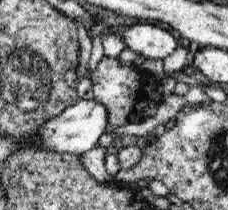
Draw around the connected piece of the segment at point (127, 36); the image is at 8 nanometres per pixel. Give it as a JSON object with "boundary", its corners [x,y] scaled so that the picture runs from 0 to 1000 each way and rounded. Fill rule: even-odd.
{"boundary":[[[662,114],[566,119],[522,167],[548,229],[636,281],[719,286],[789,205],[724,138]]]}

